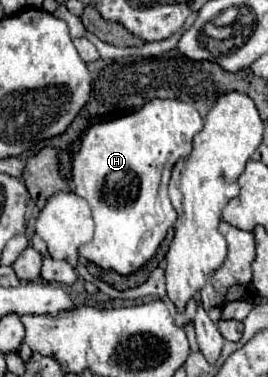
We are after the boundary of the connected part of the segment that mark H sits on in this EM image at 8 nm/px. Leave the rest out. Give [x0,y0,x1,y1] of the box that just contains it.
[73,98,203,276]

